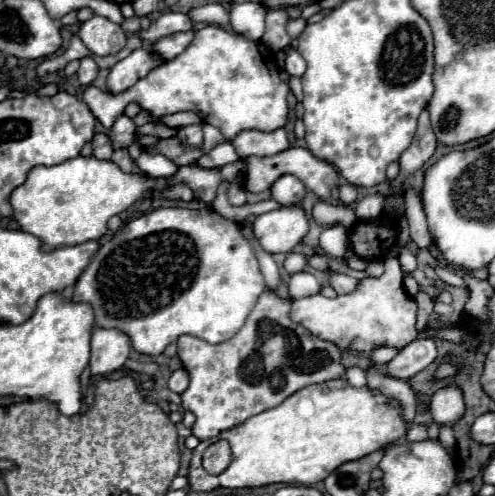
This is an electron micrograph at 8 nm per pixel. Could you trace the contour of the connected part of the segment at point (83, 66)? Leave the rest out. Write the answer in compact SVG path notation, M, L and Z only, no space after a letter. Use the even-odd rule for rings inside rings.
M84 57L80 61L80 69L78 69L78 83L80 85L92 85L92 81L98 75L98 65L92 61L92 57Z

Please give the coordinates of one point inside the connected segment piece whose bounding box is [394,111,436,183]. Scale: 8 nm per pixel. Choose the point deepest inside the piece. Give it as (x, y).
(422, 148)

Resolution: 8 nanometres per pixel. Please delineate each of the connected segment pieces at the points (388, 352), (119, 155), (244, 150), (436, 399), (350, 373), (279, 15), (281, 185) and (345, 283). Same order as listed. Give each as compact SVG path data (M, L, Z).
M380 347L380 349L374 349L372 355L370 355L370 361L373 364L385 364L398 353L398 349L392 349L392 347Z
M118 149L112 153L112 161L120 167L120 169L134 169L134 161L130 159L126 149Z
M276 129L272 133L242 131L232 143L234 143L234 147L242 159L246 159L250 155L260 155L260 157L276 155L276 153L290 147L284 129Z
M442 387L434 393L430 403L434 423L454 427L464 417L464 401L458 387Z
M352 367L346 371L346 377L348 377L348 383L356 389L362 389L366 387L366 373L360 369L360 367Z
M270 9L266 15L266 33L262 37L262 43L268 45L268 49L272 51L280 51L284 47L290 45L290 37L286 33L286 21L288 21L288 13L284 9Z
M282 175L274 185L272 185L272 197L280 203L280 205L298 205L304 195L306 195L306 187L298 177L292 175Z
M328 271L328 283L334 287L334 291L336 291L338 295L342 295L342 293L350 293L350 291L354 291L354 287L358 285L358 279L348 277L348 275L344 275L344 273Z

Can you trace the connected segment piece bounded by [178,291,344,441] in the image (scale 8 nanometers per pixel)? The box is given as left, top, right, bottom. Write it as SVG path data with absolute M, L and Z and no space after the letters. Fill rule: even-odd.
M264 291L232 339L218 345L210 345L194 335L178 339L178 357L190 375L190 387L182 393L182 407L196 415L192 433L200 441L214 439L248 417L280 405L302 387L344 375L340 349L290 321L288 311L288 299L282 299L274 291Z

